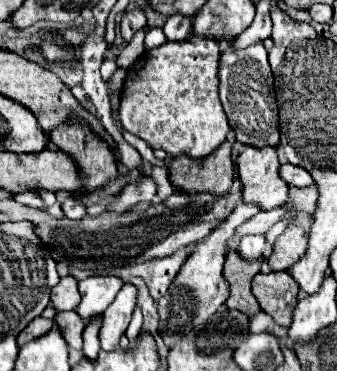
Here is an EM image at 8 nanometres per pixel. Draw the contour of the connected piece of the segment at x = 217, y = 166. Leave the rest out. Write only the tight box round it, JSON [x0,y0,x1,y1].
[169,140,235,196]

